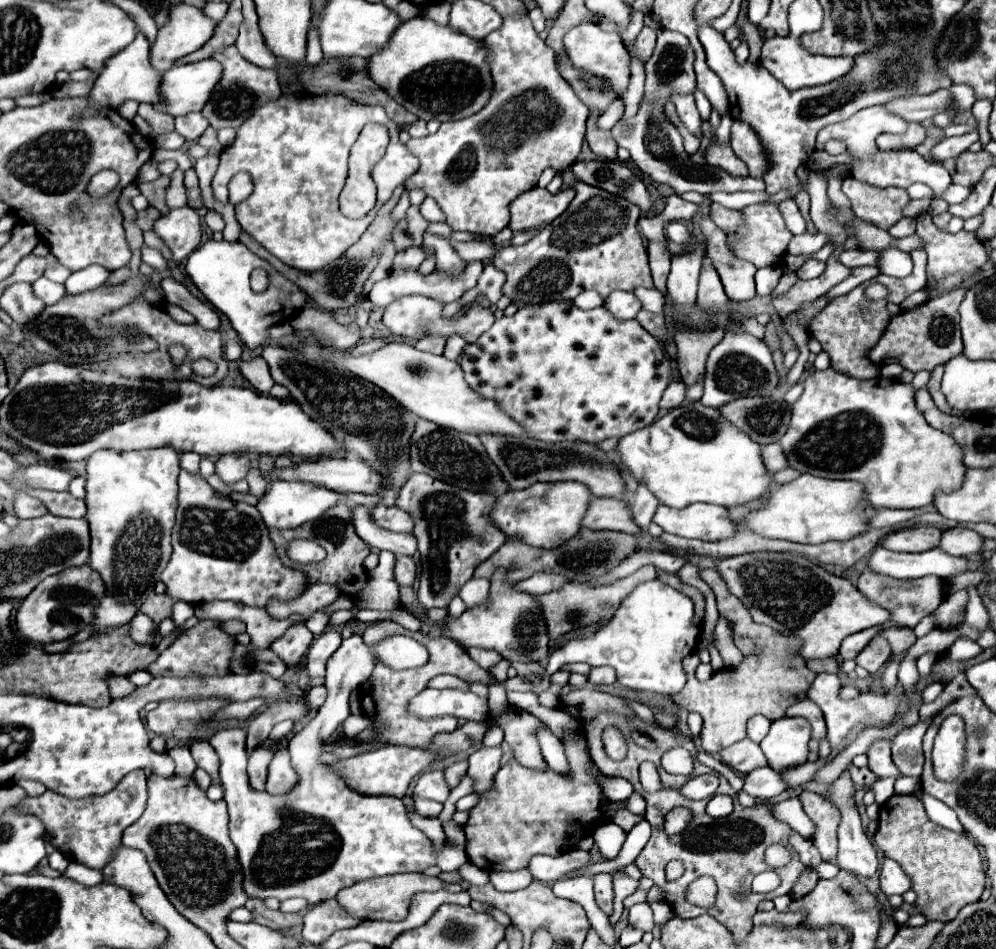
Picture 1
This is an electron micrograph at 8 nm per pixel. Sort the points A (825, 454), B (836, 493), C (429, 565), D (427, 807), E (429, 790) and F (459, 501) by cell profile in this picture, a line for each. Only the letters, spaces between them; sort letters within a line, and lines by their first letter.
A
B
C F
D
E

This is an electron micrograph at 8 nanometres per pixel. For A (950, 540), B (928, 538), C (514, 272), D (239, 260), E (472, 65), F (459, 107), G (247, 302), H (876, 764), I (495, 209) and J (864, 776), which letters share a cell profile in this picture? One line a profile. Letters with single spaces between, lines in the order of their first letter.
A
B
C
D G
E F
H
I
J

